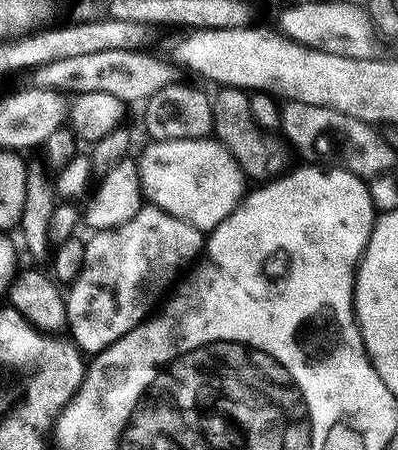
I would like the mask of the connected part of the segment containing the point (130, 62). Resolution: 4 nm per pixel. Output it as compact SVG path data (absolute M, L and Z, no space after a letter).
M112 49L84 53L84 57L64 57L60 61L45 64L37 72L39 75L36 83L40 87L52 87L66 93L71 93L70 91L74 91L73 93L84 91L112 93L112 97L120 97L122 103L142 105L147 99L160 93L160 89L168 89L179 78L179 68L169 58L168 60L157 59L148 52L149 50L146 49L141 51Z

